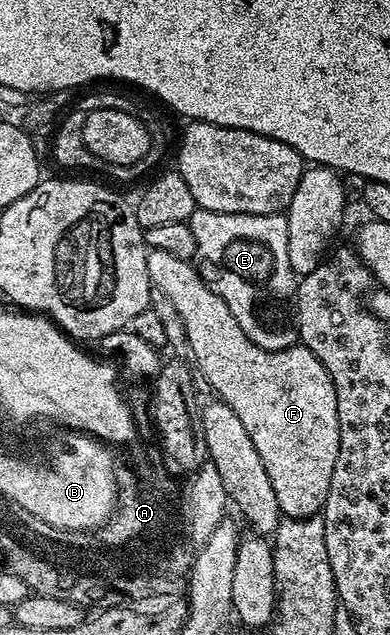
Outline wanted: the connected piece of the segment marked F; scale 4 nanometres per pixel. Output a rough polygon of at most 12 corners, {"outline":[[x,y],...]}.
{"outline":[[146,254],[197,372],[236,411],[282,517],[316,517],[336,387],[301,343],[261,349],[197,268]]}

